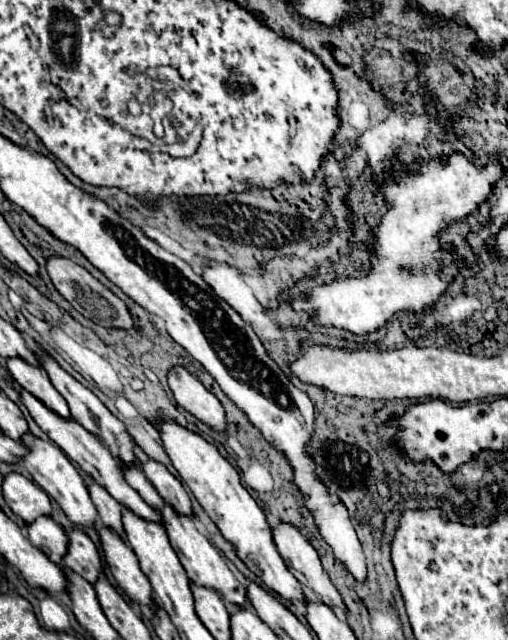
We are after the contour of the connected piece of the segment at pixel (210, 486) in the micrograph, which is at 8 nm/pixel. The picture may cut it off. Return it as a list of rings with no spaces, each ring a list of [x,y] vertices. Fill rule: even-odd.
[[[161,423],[159,427],[163,449],[167,451],[173,467],[183,477],[199,505],[205,509],[205,513],[211,517],[211,521],[219,527],[221,535],[237,549],[237,557],[249,567],[251,573],[255,573],[263,585],[279,595],[285,601],[305,601],[303,589],[299,587],[299,581],[293,577],[293,573],[287,569],[283,557],[279,555],[271,527],[265,519],[265,513],[257,505],[257,501],[249,495],[249,491],[241,485],[239,473],[221,457],[215,445],[207,443],[201,435],[187,431],[175,423]]]

